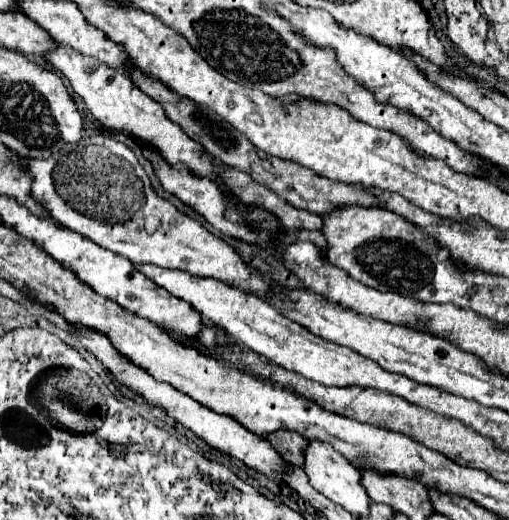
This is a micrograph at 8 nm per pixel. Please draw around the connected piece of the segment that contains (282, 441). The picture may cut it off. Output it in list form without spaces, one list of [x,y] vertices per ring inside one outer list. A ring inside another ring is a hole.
[[[275,431],[271,435],[265,435],[267,439],[271,439],[271,443],[275,445],[277,451],[283,453],[283,459],[287,459],[289,463],[297,465],[297,467],[305,467],[303,463],[303,455],[305,455],[305,449],[309,445],[307,439],[303,439],[299,433],[295,431]]]

